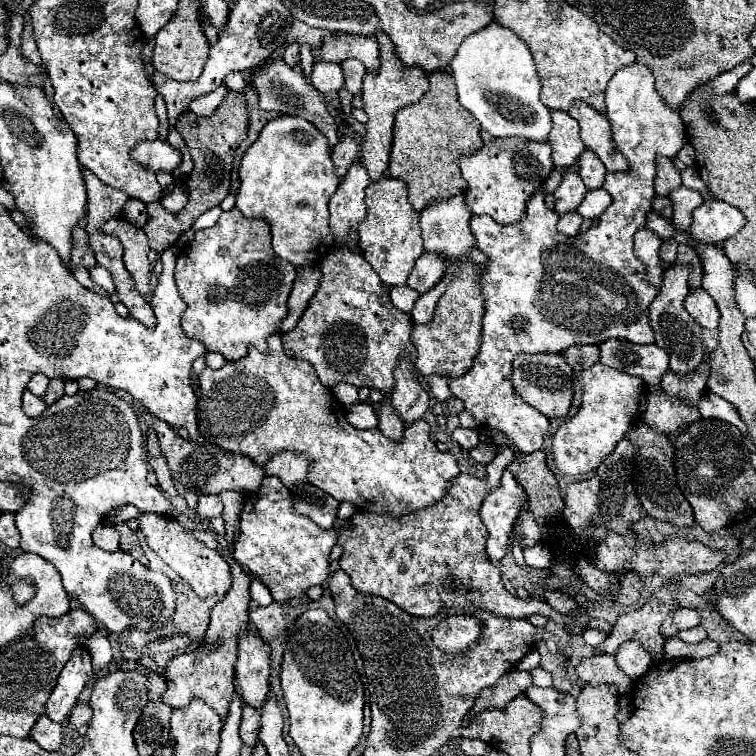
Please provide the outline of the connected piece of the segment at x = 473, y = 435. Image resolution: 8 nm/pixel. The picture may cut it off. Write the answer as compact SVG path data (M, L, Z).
M457 428L457 430L453 432L453 440L455 440L455 442L461 446L461 448L471 450L473 446L477 446L477 444L479 444L479 434L477 434L477 430Z

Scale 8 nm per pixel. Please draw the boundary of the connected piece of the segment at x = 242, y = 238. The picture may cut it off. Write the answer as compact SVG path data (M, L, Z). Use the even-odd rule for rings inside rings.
M237 208L229 210L229 212L223 212L217 220L215 226L207 228L207 230L199 230L195 232L195 238L181 250L181 254L177 256L177 266L175 266L175 282L177 282L177 288L179 288L179 294L183 298L183 302L187 304L187 310L181 314L181 326L185 330L187 336L191 338L199 338L205 342L207 350L209 352L217 352L221 354L225 360L239 360L247 354L247 348L249 346L255 346L257 350L267 350L267 336L275 334L277 332L277 324L281 324L281 320L287 316L287 298L289 298L289 292L293 288L293 282L297 278L297 268L279 258L271 246L271 232L269 232L269 224L263 220L263 218L245 218Z

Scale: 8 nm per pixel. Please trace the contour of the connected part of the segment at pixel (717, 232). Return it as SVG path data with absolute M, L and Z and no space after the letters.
M709 200L693 210L693 224L689 234L693 238L701 238L701 242L719 242L731 238L745 224L743 214L727 202Z

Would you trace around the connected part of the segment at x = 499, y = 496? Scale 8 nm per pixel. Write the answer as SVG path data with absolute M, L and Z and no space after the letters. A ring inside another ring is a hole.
M507 470L504 471L499 486L485 496L479 514L489 530L487 556L491 560L501 560L509 552L511 530L523 500L525 490L517 484L513 473Z

